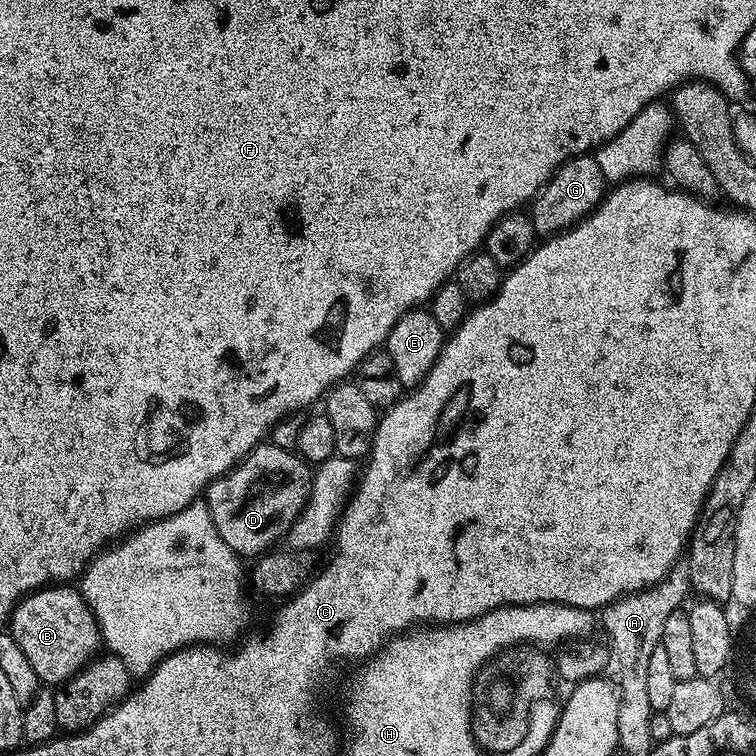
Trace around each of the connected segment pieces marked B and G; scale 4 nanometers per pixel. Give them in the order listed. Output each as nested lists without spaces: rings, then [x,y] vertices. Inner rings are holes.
[[[49,586],[29,592],[11,614],[10,631],[44,686],[63,684],[91,664],[102,648],[100,627],[96,625],[94,614],[72,586]]]
[[[595,155],[572,156],[552,175],[531,201],[530,215],[537,237],[547,238],[571,228],[585,216],[589,216],[600,205],[605,195],[606,181]]]

